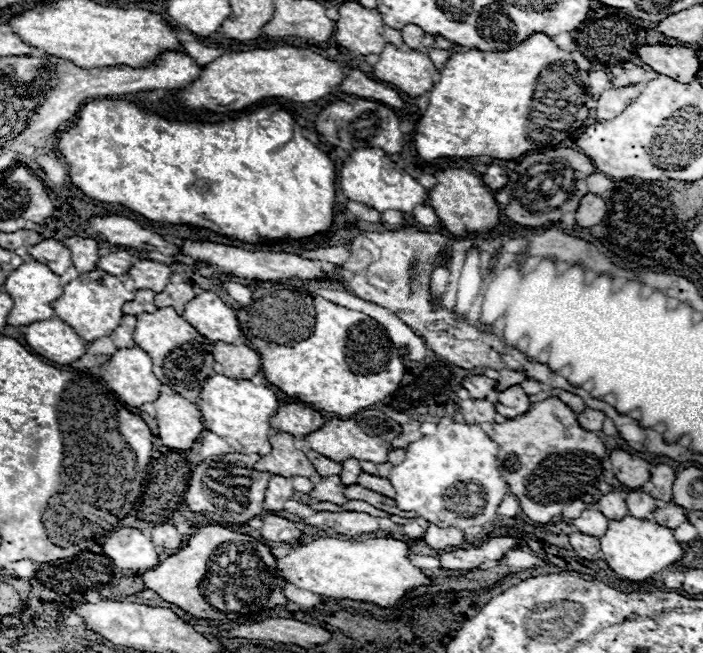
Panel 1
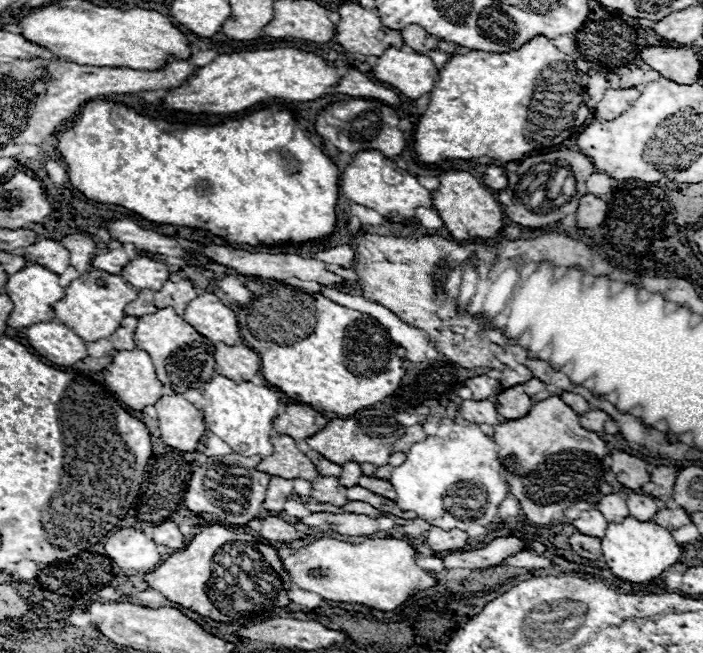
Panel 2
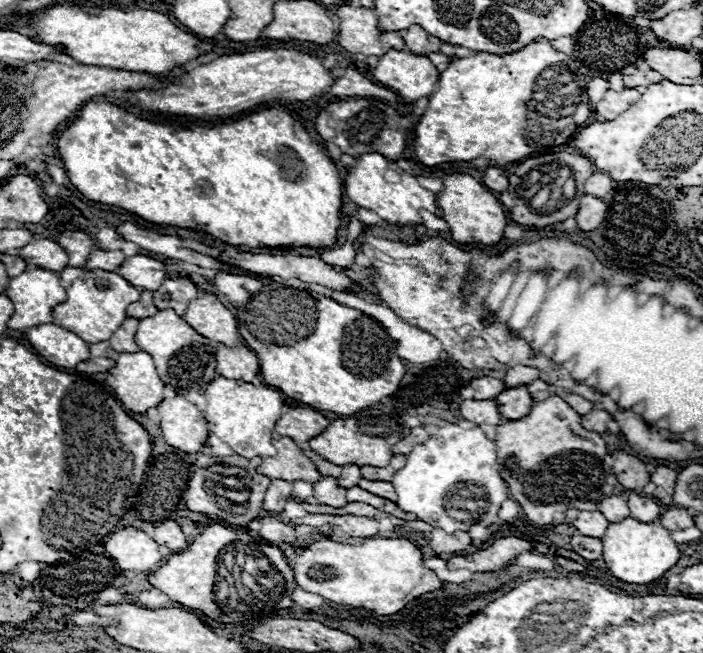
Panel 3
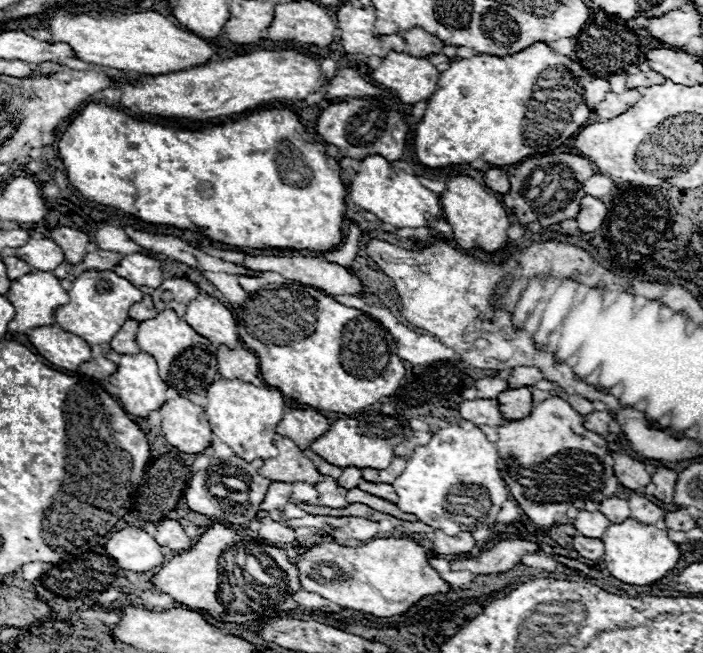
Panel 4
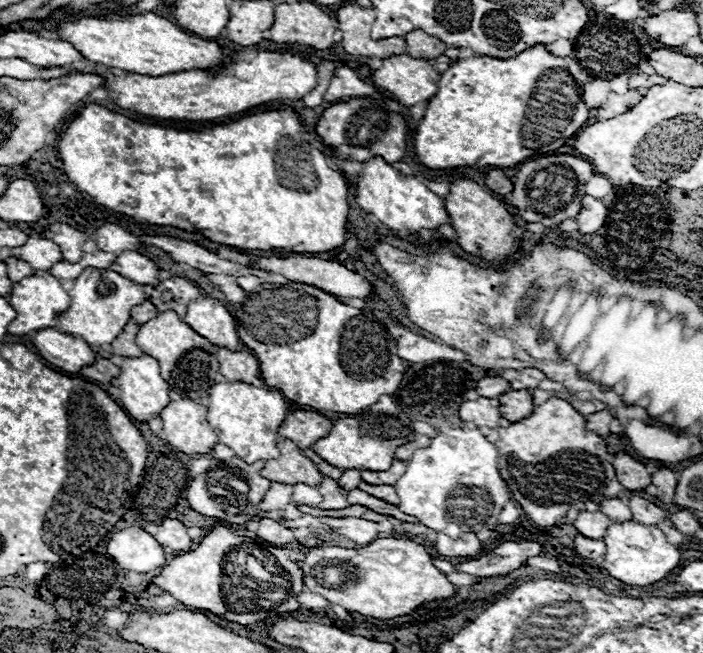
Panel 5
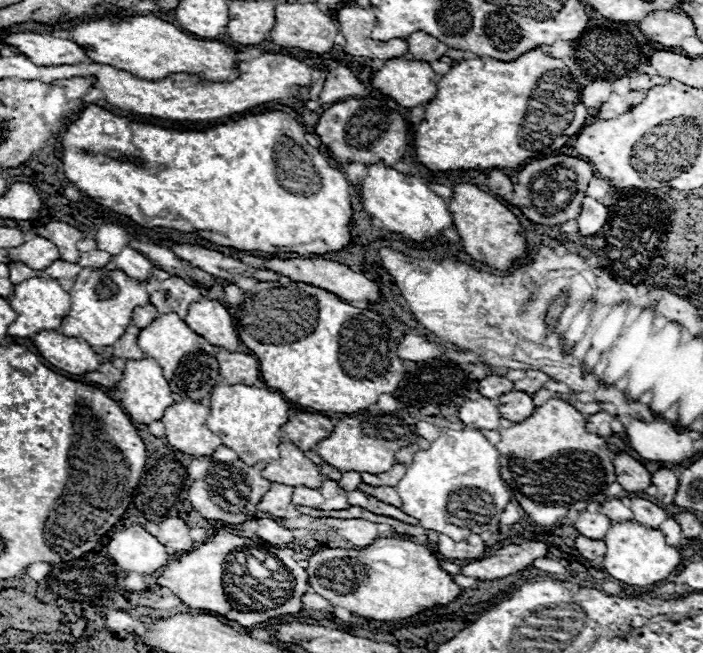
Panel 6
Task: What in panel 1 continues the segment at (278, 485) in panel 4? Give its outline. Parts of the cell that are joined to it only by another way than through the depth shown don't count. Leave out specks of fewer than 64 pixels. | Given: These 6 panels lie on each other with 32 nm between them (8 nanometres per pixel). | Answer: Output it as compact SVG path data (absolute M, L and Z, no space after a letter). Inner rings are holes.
M272 476L268 490L266 490L266 500L264 500L264 510L278 512L284 510L284 502L294 494L292 488L292 478L286 476Z

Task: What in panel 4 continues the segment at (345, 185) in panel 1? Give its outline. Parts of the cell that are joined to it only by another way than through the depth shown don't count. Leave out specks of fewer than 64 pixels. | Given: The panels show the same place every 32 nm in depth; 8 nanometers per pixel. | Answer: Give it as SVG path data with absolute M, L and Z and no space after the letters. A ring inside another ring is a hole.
M370 154L364 160L360 160L360 168L348 182L348 196L354 204L358 204L368 212L374 212L382 222L394 228L428 226L424 212L430 212L434 218L444 218L438 204L438 196L428 188L424 188L416 176L398 170L392 162L388 162L380 154Z

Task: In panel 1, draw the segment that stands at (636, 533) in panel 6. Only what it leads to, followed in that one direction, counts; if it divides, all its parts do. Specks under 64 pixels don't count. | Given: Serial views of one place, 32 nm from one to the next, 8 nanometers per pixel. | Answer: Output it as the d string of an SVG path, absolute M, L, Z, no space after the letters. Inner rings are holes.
M624 516L622 520L612 520L608 524L606 534L600 538L602 546L602 558L606 564L620 576L628 580L646 580L652 574L664 570L666 566L674 564L682 558L682 546L674 538L672 530L666 526L660 526L650 520L638 520L634 516Z

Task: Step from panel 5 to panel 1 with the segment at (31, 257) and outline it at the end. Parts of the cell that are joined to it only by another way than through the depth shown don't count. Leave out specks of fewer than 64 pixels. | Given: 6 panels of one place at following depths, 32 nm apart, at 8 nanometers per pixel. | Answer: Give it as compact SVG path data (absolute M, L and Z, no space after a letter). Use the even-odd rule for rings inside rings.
M42 240L36 246L28 248L28 254L34 260L40 260L52 268L58 276L62 276L72 266L72 252L58 240Z

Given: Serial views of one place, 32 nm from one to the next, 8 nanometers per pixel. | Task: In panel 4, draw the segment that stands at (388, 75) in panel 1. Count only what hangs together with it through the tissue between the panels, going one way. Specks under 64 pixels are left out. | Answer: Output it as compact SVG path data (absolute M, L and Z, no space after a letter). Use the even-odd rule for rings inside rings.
M390 52L372 72L372 78L404 104L416 104L418 100L428 100L436 92L440 72L428 58Z

